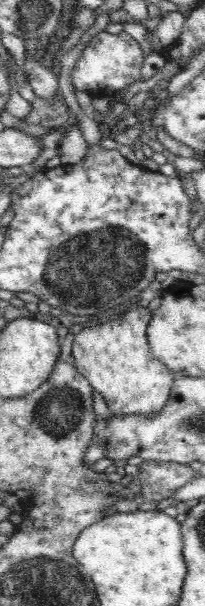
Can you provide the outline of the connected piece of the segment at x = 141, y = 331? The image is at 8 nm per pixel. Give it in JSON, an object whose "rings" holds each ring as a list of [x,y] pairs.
{"rings":[[[142,304],[119,319],[96,325],[95,328],[85,328],[75,335],[72,342],[73,365],[100,394],[99,400],[107,403],[111,413],[150,417],[169,404],[176,376],[151,352],[147,338],[151,316],[152,311]]]}

